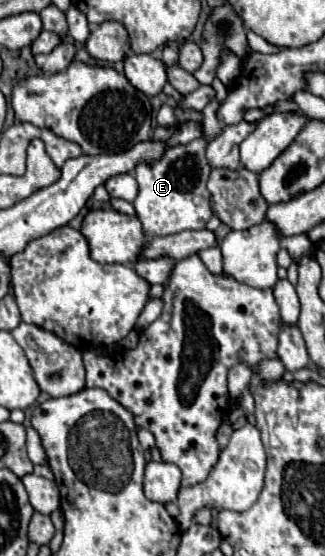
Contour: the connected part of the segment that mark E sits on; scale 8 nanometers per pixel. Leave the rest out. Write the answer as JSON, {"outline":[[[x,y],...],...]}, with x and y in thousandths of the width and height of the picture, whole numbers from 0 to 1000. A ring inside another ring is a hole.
{"outline":[[[597,250],[578,261],[529,264],[529,272],[511,272],[505,286],[492,286],[468,300],[431,293],[412,304],[412,318],[431,333],[431,344],[406,369],[449,426],[535,423],[554,415],[603,415],[634,408],[640,394],[652,390],[652,372],[646,347],[634,340],[646,300],[628,282],[628,272],[634,254]]]}

